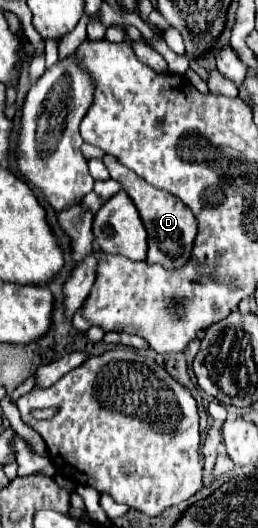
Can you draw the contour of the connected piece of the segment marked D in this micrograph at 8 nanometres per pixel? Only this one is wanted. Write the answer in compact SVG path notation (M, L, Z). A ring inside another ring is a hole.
M103 156L103 162L107 166L107 170L111 172L111 178L121 182L123 190L129 194L129 198L135 202L141 220L147 228L149 234L149 254L147 254L147 262L149 264L161 264L167 270L177 270L181 268L189 258L191 258L191 250L193 250L193 242L197 236L197 220L193 216L193 212L179 202L179 198L175 198L173 194L153 188L151 184L147 184L143 178L139 178L133 170L125 168L123 164L117 162L115 156Z

